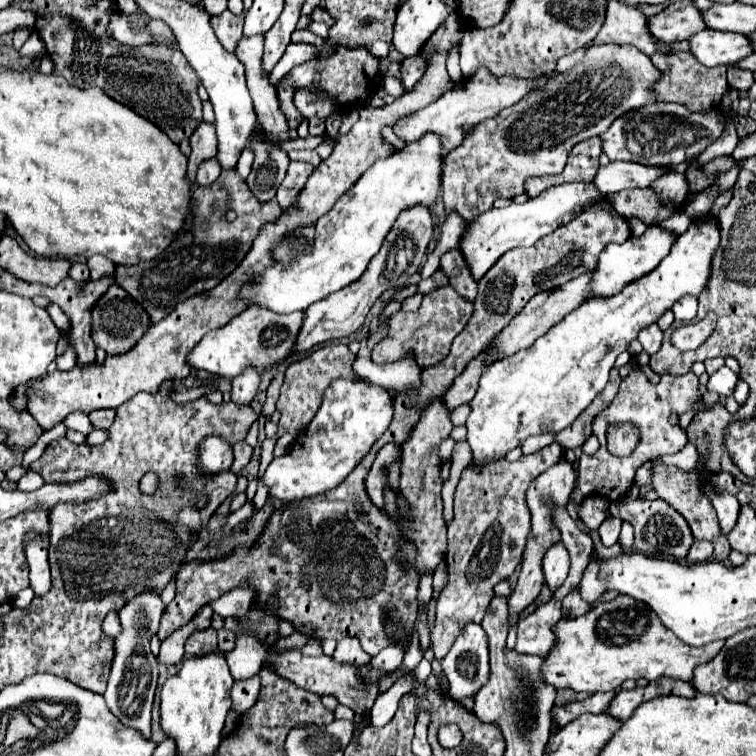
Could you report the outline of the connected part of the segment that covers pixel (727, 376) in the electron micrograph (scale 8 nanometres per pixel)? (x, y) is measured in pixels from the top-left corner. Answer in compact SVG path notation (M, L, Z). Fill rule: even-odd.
M721 367L717 373L709 377L707 389L719 393L719 397L729 397L735 389L735 383L737 383L737 375L729 367Z

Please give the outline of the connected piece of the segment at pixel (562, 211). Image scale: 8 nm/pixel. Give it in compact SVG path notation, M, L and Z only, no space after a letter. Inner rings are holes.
M573 181L573 183L549 187L541 195L537 195L525 203L509 205L503 209L489 209L487 213L483 213L483 217L479 217L479 221L469 223L467 233L463 235L461 245L459 245L459 249L463 251L463 255L469 263L473 279L477 281L479 277L483 277L489 271L489 267L497 261L499 255L503 255L515 247L531 247L541 237L553 233L557 227L561 227L561 225L569 223L573 217L581 215L585 207L603 201L603 197L605 195L595 187L593 181Z

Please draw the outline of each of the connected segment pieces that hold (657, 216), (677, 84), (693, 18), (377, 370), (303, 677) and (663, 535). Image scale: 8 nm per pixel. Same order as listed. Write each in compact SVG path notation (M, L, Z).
M625 189L619 193L609 193L607 201L611 207L627 219L641 219L645 225L665 221L671 217L671 213L677 213L679 207L675 205L661 205L661 199L657 199L659 193L653 193L651 189Z
M677 51L671 53L671 57L651 57L651 61L655 63L655 67L663 69L663 81L659 81L659 85L655 87L661 95L661 101L675 101L687 105L691 111L703 111L709 107L717 107L723 93L727 91L727 67L705 67L695 59L693 53Z
M693 1L671 3L659 15L651 17L649 25L651 33L655 33L655 39L665 43L689 39L695 33L707 29L707 23L703 21L703 11L699 11Z
M411 353L399 361L383 363L383 365L375 365L371 359L357 357L353 369L361 379L367 377L371 383L385 387L387 391L405 395L407 391L421 389L421 371L423 369L417 365L415 355Z
M309 639L309 643L303 649L295 649L295 651L283 651L281 655L271 655L271 661L275 663L275 671L281 677L287 677L289 681L293 681L295 685L313 691L317 695L335 695L339 699L341 705L351 707L355 713L363 715L365 711L369 711L375 703L375 697L379 697L379 681L383 677L389 677L389 673L381 675L377 681L363 681L357 675L357 665L349 665L349 663L337 663L333 657L325 655L321 651L321 641L319 639Z
M619 499L619 501L611 503L609 511L611 511L611 515L615 515L615 517L633 525L633 529L635 529L635 549L643 555L681 561L681 559L685 559L687 549L693 545L693 535L691 535L691 529L687 525L687 521L661 499L657 499L657 501L641 501L641 499L637 499L637 501L623 499L621 501Z

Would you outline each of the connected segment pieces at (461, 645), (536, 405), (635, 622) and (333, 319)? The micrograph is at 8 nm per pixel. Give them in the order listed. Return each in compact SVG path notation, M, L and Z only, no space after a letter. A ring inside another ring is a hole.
M477 623L465 625L441 665L449 679L449 693L455 701L475 697L489 681L489 649L483 627Z
M715 219L693 221L657 269L631 281L611 297L591 297L531 347L487 367L467 419L467 443L473 451L473 467L481 471L487 463L503 459L529 435L557 433L569 427L605 389L617 355L637 339L639 331L657 323L681 297L699 297L707 289L711 259L719 249L719 239L719 223Z
M617 595L611 601L599 603L577 619L561 619L555 625L555 635L559 637L559 643L545 657L545 681L557 689L571 687L585 693L619 689L623 681L639 677L645 677L647 681L659 677L691 681L695 667L709 663L725 645L725 641L711 641L711 645L691 647L679 641L647 603L629 595Z
M407 209L407 213L401 213L399 221L387 235L385 247L381 247L381 251L371 259L363 277L359 277L359 281L343 287L339 293L331 293L331 297L317 301L315 305L311 305L311 309L307 309L295 351L297 353L309 351L311 347L325 343L329 339L339 339L355 333L363 325L371 305L383 291L403 285L413 273L419 271L431 237L433 237L433 219L427 209Z

